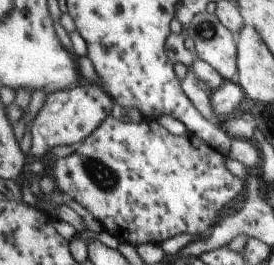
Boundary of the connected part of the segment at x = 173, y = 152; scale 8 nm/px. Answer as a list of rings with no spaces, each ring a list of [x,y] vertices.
[[[110,116],[75,149],[69,156],[57,158],[52,167],[56,190],[61,190],[82,207],[86,207],[100,220],[106,232],[119,241],[135,246],[139,243],[160,244],[182,233],[203,238],[222,219],[218,218],[218,213],[224,209],[224,205],[230,203],[234,197],[239,197],[242,189],[246,189],[245,180],[228,171],[226,159],[229,157],[222,155],[218,149],[208,145],[192,131],[182,137],[170,133],[158,120],[144,119],[134,123]]]

